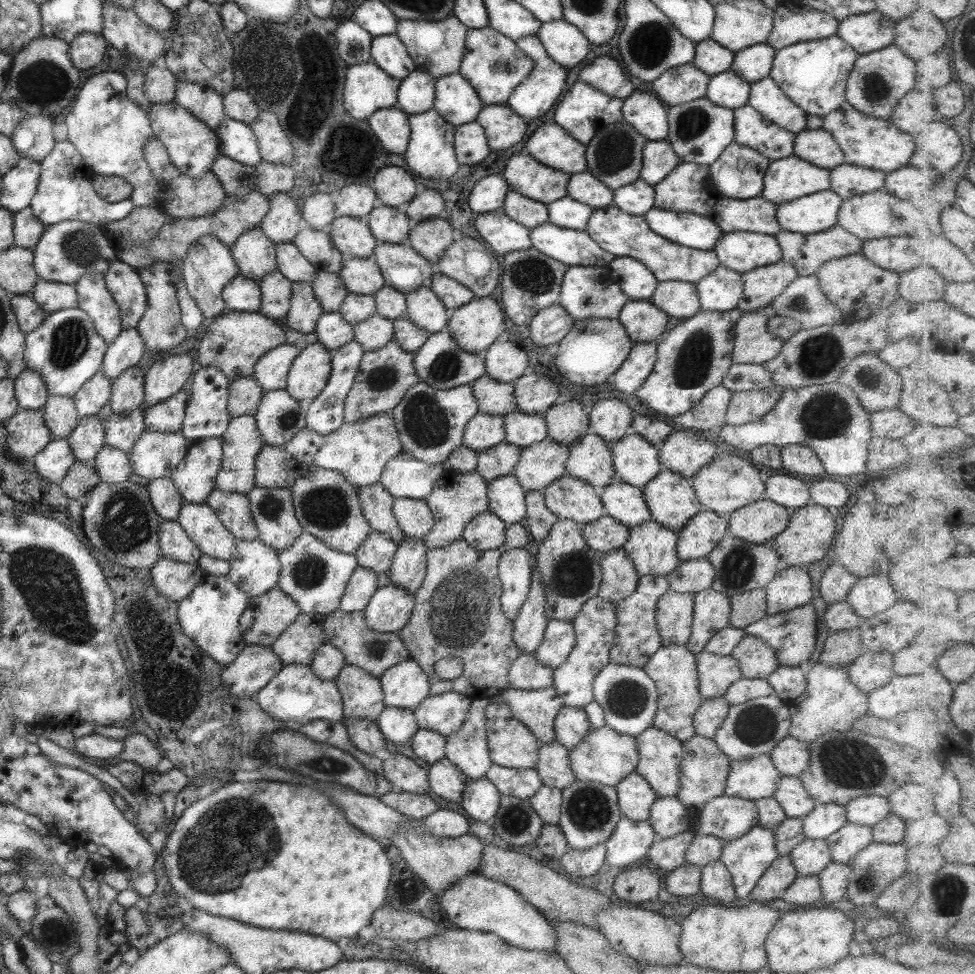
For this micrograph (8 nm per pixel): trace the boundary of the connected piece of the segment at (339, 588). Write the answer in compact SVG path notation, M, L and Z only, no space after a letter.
M305 531L289 548L278 551L277 556L280 562L278 589L291 597L301 613L319 613L324 616L336 610L347 581L357 566L354 555L329 548Z

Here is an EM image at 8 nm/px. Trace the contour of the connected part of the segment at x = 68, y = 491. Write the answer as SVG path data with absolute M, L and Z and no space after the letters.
M75 461L67 471L67 474L57 484L59 494L65 494L73 500L79 496L85 496L95 484L101 482L98 474L94 471L93 464Z

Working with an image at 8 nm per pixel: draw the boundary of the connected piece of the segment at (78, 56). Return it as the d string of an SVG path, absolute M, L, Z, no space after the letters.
M89 32L79 33L68 44L68 55L75 68L85 70L93 68L95 64L101 62L103 52L105 52L105 42L101 34L91 34Z

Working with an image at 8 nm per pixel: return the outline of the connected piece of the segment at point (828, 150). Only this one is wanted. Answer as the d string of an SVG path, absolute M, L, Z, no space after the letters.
M805 128L798 132L793 139L792 154L829 172L844 162L843 153L835 139L821 128Z

